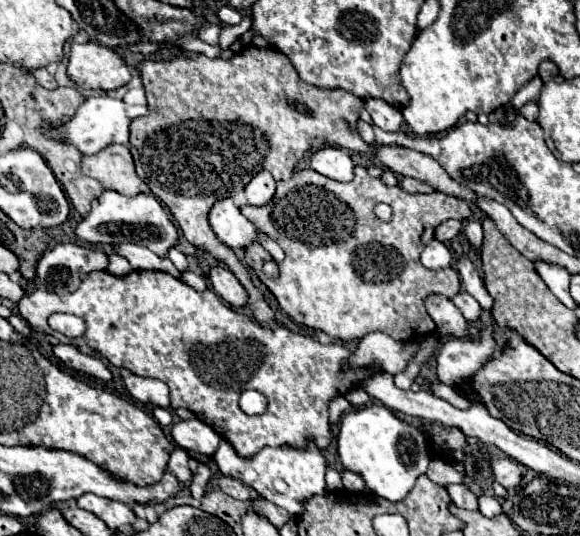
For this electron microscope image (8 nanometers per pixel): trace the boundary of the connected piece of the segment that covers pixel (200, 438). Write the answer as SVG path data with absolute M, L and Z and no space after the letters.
M196 417L176 421L170 429L170 435L176 447L190 451L190 453L204 455L204 457L212 457L220 445L218 433L214 433L210 425L206 425L204 421Z

